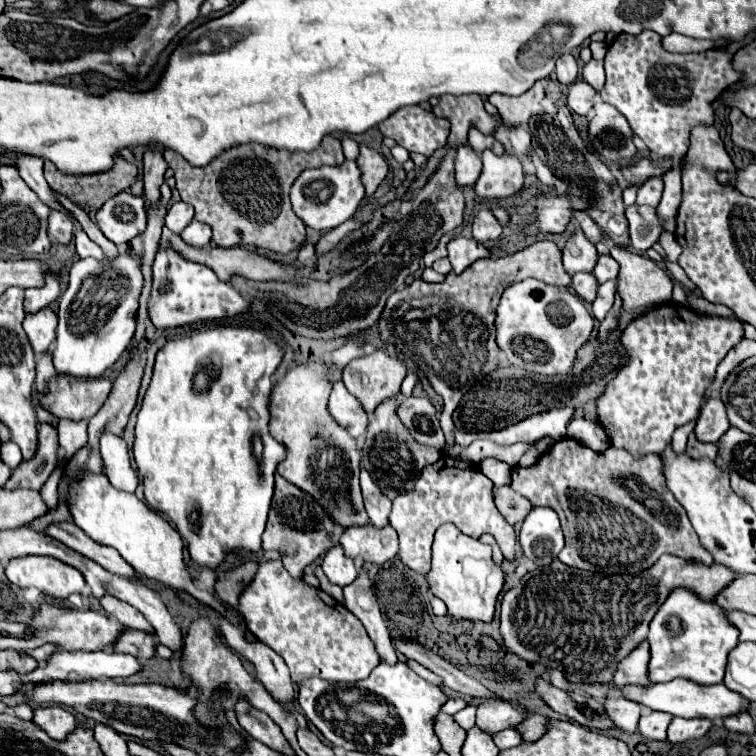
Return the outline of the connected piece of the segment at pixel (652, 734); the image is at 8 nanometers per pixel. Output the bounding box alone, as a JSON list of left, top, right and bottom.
[639,712,673,740]

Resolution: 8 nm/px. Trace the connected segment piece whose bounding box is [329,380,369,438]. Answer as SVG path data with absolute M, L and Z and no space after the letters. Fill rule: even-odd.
M341 380L333 382L333 392L329 398L329 412L353 438L359 438L367 428L367 422L369 422L367 412L363 410L361 402L353 394L347 392Z

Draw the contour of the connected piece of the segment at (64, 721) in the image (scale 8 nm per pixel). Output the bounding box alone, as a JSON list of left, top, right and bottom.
[33,706,75,740]

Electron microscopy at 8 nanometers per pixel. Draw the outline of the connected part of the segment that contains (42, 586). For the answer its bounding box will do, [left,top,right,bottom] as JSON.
[5,556,87,600]

